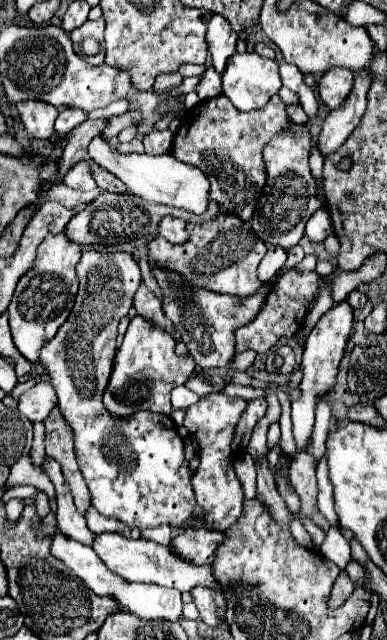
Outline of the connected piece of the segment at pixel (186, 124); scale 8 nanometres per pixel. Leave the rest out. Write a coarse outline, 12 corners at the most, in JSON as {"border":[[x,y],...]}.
{"border":[[277,94],[239,112],[225,96],[183,112],[173,154],[247,222],[263,144],[289,116]]}

